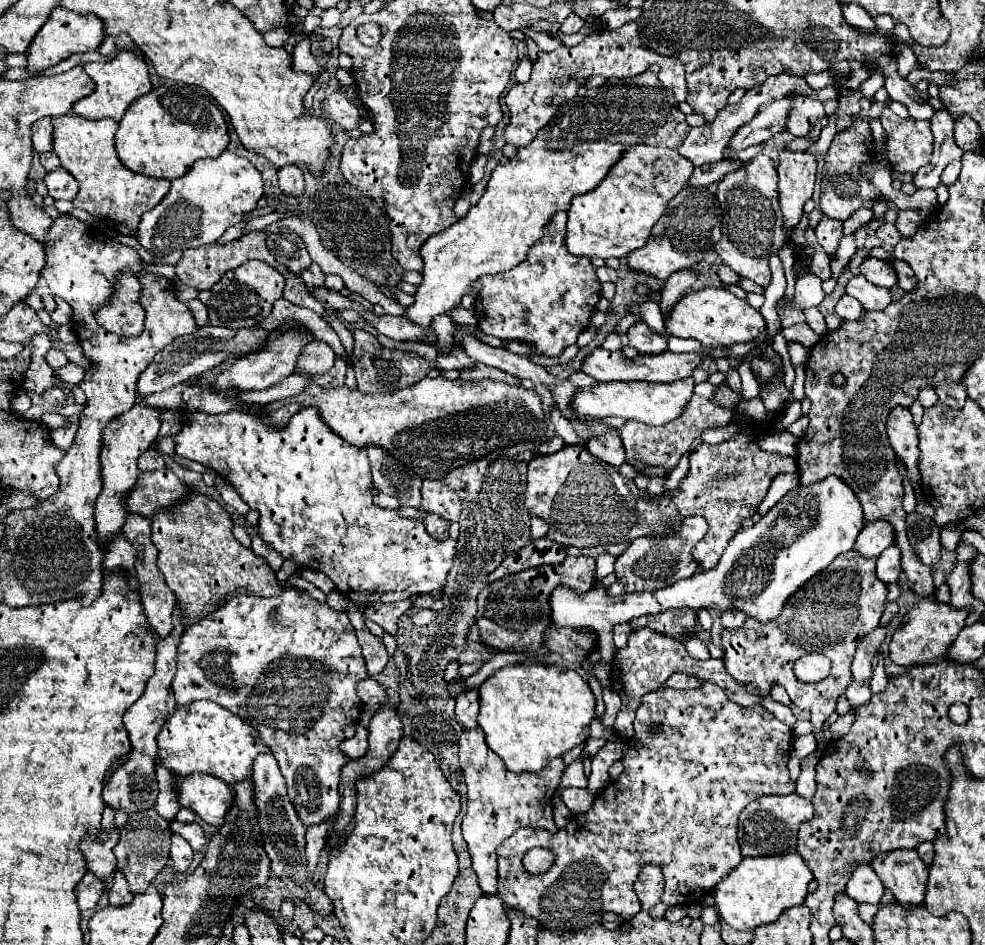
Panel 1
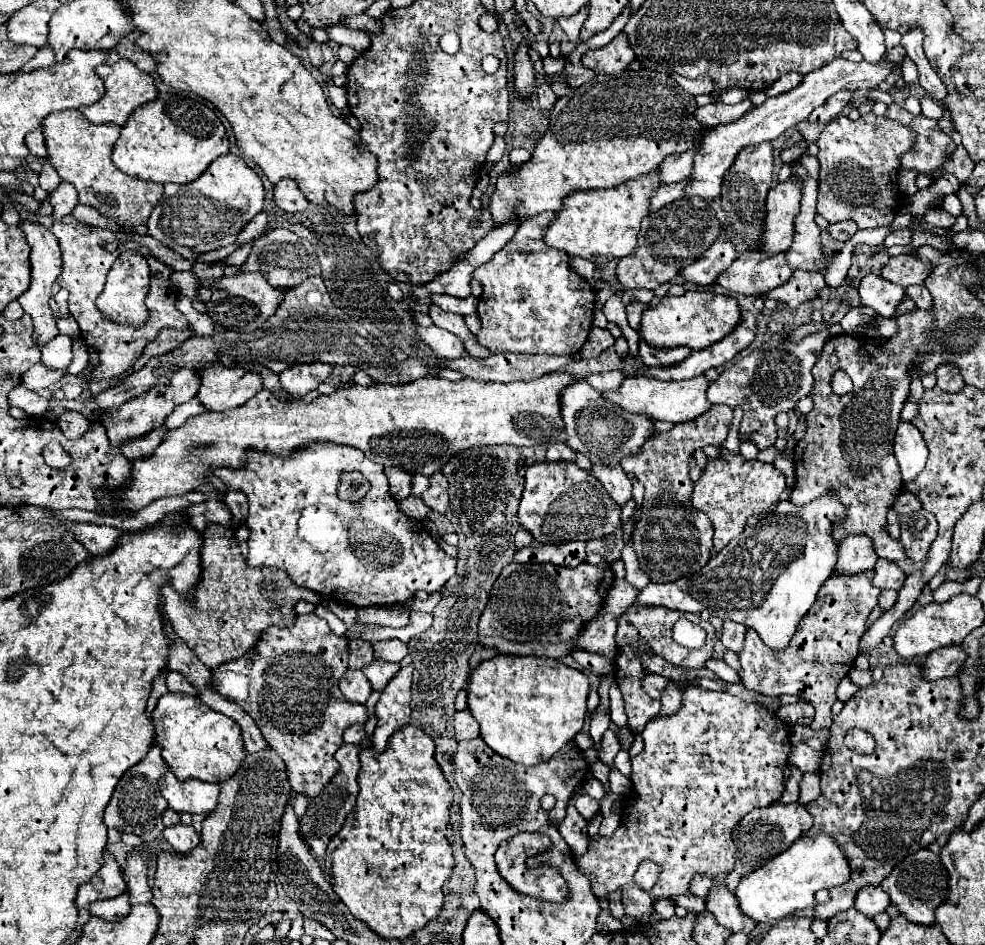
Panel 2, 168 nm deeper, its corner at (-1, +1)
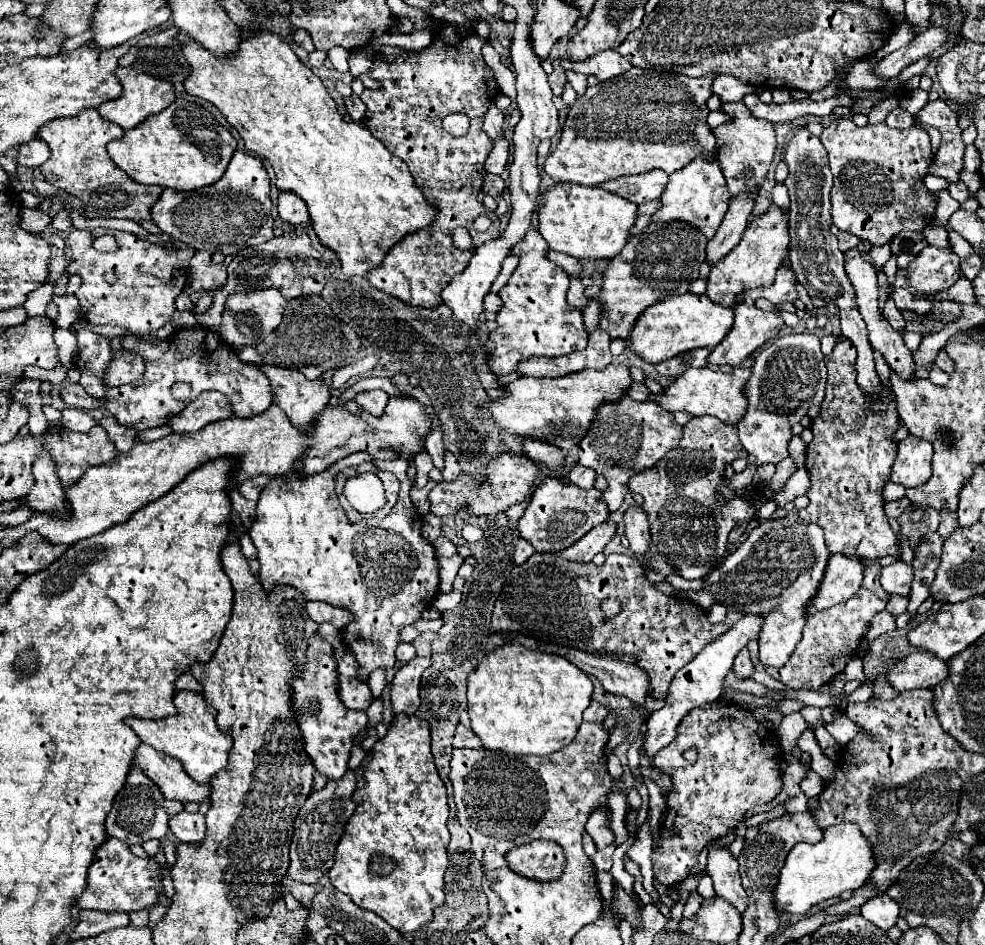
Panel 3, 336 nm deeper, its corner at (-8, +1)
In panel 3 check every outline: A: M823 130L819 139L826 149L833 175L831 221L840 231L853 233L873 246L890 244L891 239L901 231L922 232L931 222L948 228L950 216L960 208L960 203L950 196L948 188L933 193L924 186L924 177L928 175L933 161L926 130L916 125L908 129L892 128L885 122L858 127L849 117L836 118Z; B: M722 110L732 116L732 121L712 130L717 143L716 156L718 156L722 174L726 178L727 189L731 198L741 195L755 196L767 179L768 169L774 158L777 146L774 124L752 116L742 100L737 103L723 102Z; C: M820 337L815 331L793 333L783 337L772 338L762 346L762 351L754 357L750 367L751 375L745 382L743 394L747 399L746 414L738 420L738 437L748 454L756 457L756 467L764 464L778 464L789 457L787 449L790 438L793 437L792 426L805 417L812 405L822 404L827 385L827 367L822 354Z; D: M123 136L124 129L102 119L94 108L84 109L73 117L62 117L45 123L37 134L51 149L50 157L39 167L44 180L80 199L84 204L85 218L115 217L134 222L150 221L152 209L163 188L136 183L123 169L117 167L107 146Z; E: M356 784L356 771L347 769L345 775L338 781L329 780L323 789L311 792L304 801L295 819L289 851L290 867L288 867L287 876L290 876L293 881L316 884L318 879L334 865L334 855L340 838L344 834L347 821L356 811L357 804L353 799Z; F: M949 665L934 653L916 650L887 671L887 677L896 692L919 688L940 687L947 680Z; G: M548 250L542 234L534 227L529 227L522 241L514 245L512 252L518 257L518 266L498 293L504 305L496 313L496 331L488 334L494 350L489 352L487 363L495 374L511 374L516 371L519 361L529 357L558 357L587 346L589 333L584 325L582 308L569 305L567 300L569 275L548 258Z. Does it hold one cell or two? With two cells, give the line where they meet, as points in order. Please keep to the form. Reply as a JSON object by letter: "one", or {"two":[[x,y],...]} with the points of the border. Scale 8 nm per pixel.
{"A":{"two":[[934,193],[935,207],[932,213],[932,221]]},"B":"one","C":"one","D":"one","E":"one","F":"one","G":"one"}

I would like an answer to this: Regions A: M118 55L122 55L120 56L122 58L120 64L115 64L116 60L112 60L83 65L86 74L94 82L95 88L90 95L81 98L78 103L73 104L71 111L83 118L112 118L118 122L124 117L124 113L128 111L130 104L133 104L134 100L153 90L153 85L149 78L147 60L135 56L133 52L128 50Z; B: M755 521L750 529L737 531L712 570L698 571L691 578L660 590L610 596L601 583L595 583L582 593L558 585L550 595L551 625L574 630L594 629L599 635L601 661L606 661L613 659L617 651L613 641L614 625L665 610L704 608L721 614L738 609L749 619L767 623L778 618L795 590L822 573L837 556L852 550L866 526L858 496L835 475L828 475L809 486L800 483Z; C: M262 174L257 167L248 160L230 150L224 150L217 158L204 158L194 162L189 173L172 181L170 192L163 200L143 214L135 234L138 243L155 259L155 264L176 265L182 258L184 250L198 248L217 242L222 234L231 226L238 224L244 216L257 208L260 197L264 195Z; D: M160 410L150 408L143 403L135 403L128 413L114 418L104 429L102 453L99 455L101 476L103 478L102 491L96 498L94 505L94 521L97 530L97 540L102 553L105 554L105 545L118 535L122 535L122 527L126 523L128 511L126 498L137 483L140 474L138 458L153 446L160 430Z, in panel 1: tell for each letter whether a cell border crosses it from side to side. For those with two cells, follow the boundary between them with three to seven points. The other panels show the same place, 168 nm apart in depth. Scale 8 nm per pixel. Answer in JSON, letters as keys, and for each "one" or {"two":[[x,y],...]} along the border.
{"A":"one","B":"one","C":"one","D":"one"}

